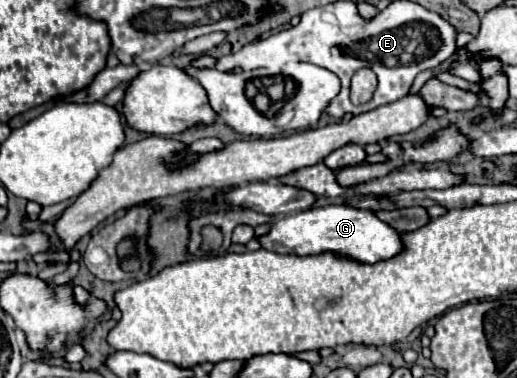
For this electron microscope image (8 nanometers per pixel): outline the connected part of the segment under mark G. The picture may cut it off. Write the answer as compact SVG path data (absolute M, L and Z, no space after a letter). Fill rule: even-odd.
M315 206L305 212L297 212L291 216L279 216L271 230L265 236L259 236L257 242L265 250L273 250L277 254L295 254L295 256L313 256L321 252L337 252L341 256L353 258L357 262L375 264L379 260L387 260L401 252L403 242L397 230L389 224L381 222L369 210L357 210L351 206Z

